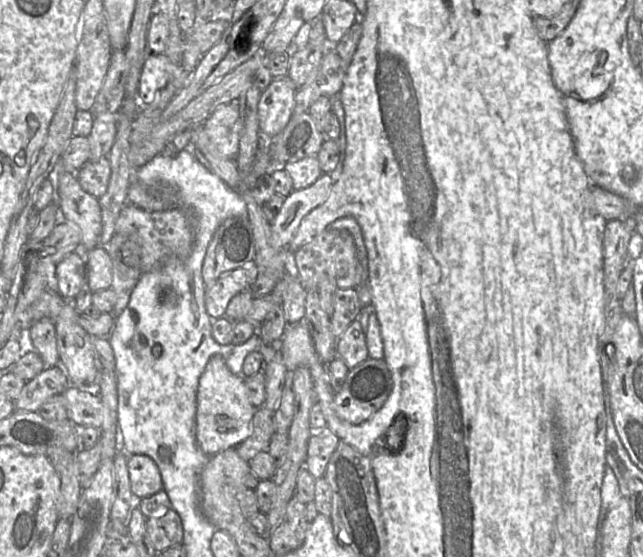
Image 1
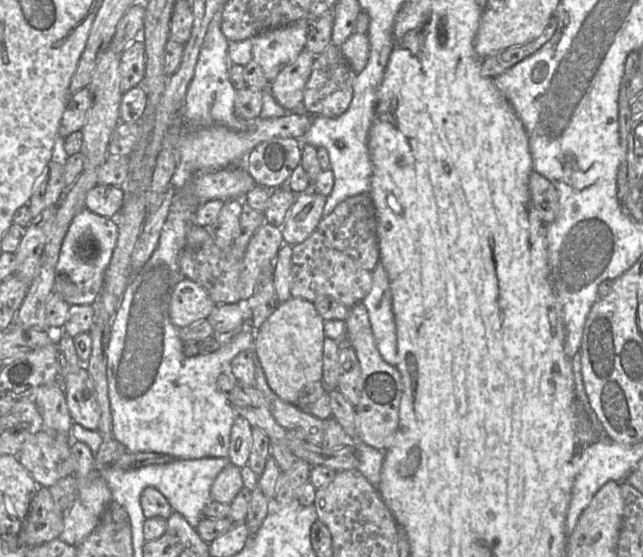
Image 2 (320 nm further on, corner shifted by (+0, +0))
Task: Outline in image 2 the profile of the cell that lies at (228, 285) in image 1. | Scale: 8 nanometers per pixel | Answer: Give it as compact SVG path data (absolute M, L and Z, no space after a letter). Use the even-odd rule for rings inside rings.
M183 278L172 293L170 318L177 328L187 327L206 319L215 305L201 285Z

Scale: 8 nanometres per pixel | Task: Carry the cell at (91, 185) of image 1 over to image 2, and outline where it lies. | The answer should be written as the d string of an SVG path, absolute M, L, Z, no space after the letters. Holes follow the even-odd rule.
M97 184L87 193L85 208L111 219L116 219L125 201L125 192L120 186Z

